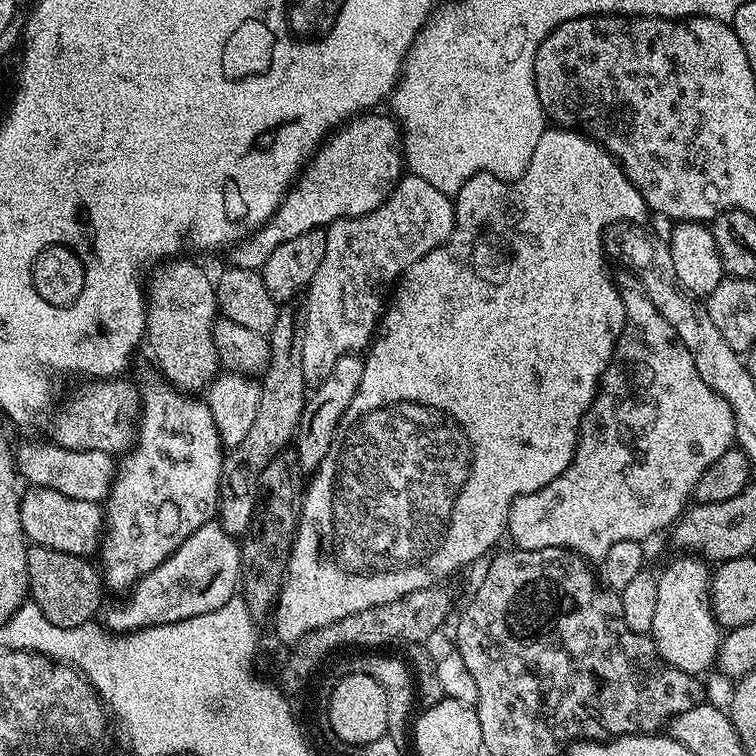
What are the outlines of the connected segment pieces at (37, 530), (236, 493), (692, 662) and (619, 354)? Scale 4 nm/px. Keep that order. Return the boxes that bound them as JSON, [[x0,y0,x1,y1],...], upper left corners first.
[[20,487,104,558],[218,406,300,538],[650,554,722,677],[506,286,736,562]]

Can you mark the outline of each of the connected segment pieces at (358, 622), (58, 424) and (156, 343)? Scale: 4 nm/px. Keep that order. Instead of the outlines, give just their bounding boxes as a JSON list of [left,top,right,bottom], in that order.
[[310,586,448,661],[51,378,142,454],[146,258,222,394]]

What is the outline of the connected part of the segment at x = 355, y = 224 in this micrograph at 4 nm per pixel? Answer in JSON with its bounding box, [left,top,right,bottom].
[300,174,455,386]

